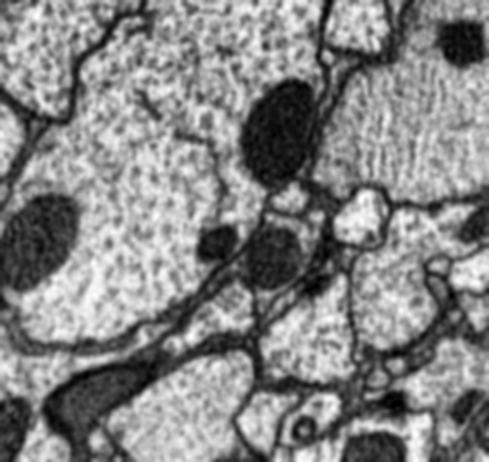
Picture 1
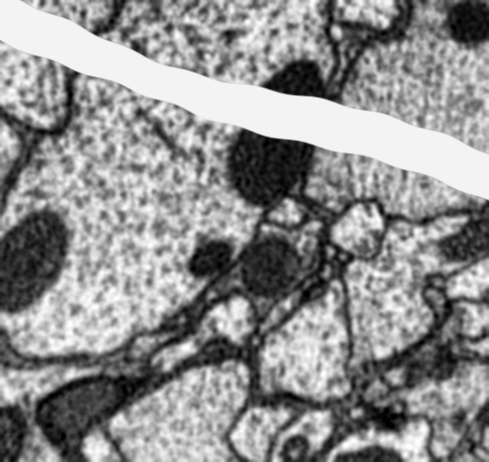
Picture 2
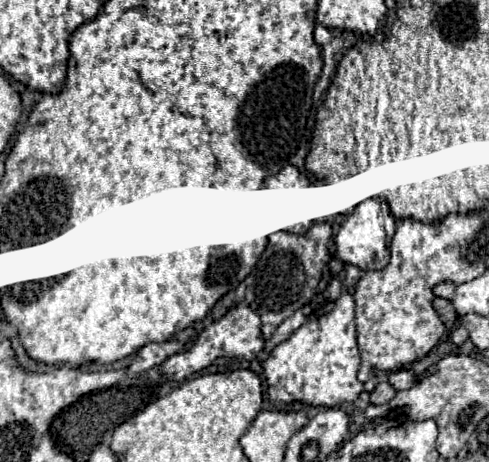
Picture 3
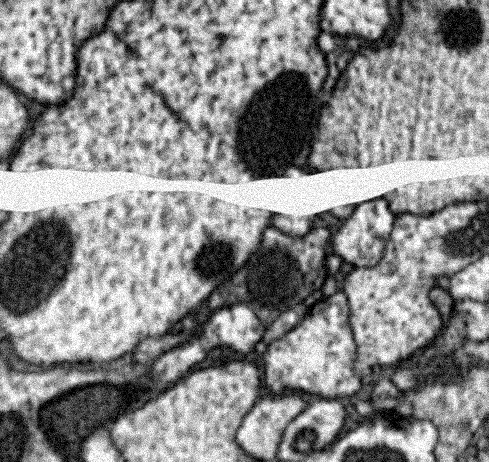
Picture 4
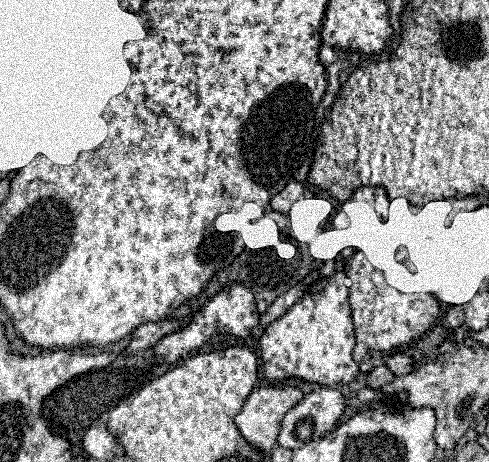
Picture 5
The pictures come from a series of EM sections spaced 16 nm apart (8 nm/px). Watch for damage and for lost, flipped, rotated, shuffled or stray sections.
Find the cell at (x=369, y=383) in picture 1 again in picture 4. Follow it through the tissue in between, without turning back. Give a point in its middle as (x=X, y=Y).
(x=384, y=388)

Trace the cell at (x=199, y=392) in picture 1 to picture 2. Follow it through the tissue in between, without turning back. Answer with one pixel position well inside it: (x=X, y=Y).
(x=176, y=440)

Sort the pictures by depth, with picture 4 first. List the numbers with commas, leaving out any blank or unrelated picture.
4, 2, 5, 3, 1

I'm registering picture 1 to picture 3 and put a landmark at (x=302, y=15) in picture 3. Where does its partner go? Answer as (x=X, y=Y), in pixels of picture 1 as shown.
(x=307, y=36)

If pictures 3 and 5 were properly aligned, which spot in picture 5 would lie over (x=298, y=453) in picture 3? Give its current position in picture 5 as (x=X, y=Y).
(x=292, y=430)

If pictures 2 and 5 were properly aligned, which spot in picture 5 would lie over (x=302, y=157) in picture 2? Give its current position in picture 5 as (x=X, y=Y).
(x=310, y=138)

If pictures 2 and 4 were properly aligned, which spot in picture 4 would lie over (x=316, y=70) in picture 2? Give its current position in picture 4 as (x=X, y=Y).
(x=306, y=79)

